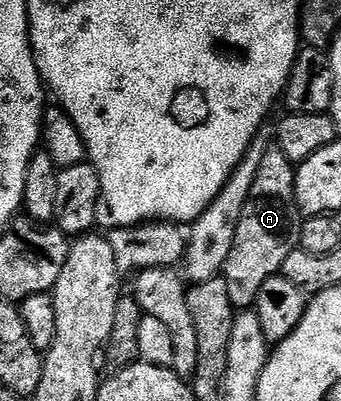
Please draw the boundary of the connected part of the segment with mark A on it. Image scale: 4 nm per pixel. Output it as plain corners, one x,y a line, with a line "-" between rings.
278,147
269,148
267,155
262,159
262,167
258,167
258,179
254,179
254,187
250,187
250,199
246,199
246,207
242,207
242,219
238,219
234,247
230,247
230,255
222,270
233,310
248,311
255,306
262,283
277,276
282,263
286,263
286,255
298,248
301,224
302,214
296,205
296,165
290,159
286,159
286,155
282,155

